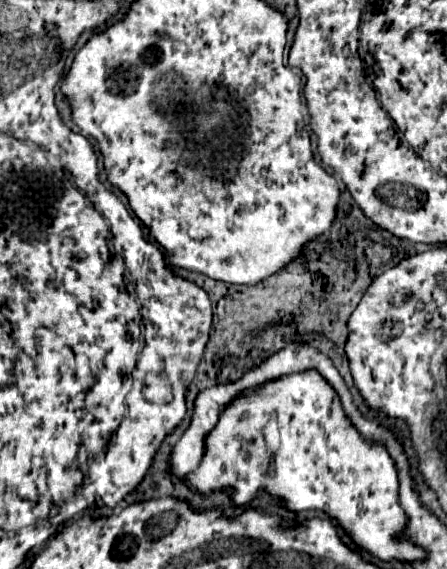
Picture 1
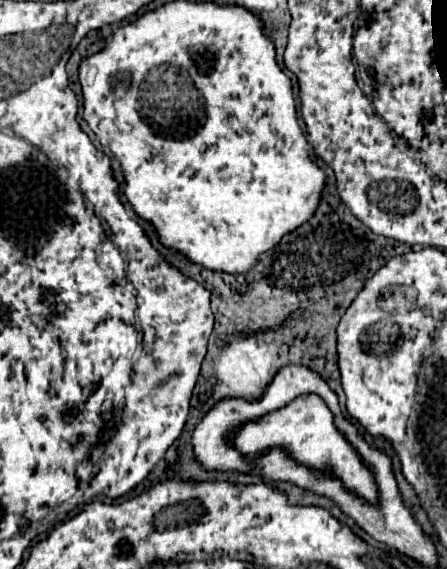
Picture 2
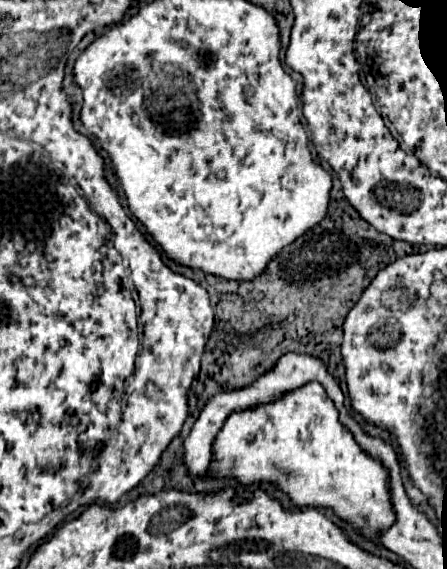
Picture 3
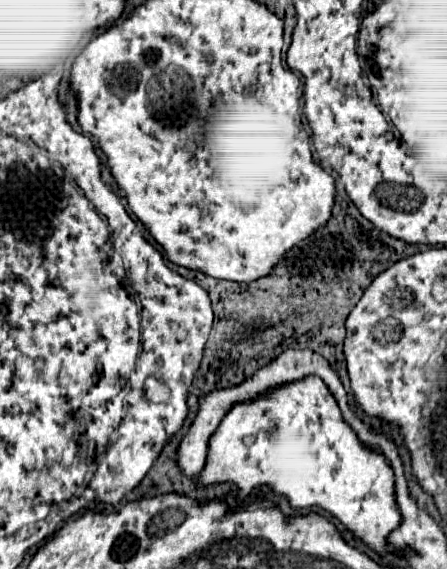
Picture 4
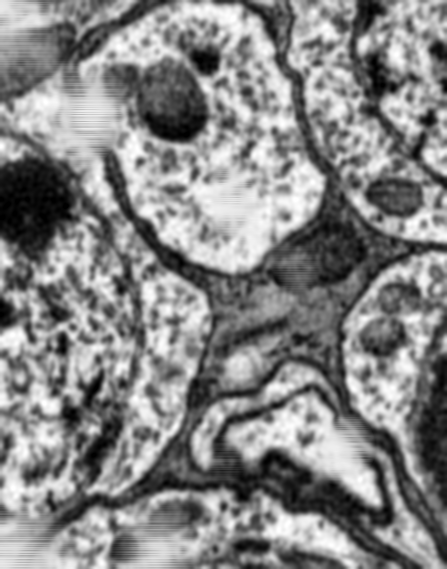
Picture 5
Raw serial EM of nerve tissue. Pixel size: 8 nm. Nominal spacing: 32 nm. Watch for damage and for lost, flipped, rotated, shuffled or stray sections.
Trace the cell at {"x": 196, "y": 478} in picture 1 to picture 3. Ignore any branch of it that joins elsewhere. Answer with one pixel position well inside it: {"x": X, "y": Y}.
{"x": 297, "y": 442}

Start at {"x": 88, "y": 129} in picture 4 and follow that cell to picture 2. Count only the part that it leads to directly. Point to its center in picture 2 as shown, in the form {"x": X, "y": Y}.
{"x": 222, "y": 172}

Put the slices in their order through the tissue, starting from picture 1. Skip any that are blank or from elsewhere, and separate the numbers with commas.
1, 4, 3, 5, 2

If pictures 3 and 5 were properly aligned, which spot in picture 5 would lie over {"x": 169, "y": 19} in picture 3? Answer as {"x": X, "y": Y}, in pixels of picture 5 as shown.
{"x": 169, "y": 19}

